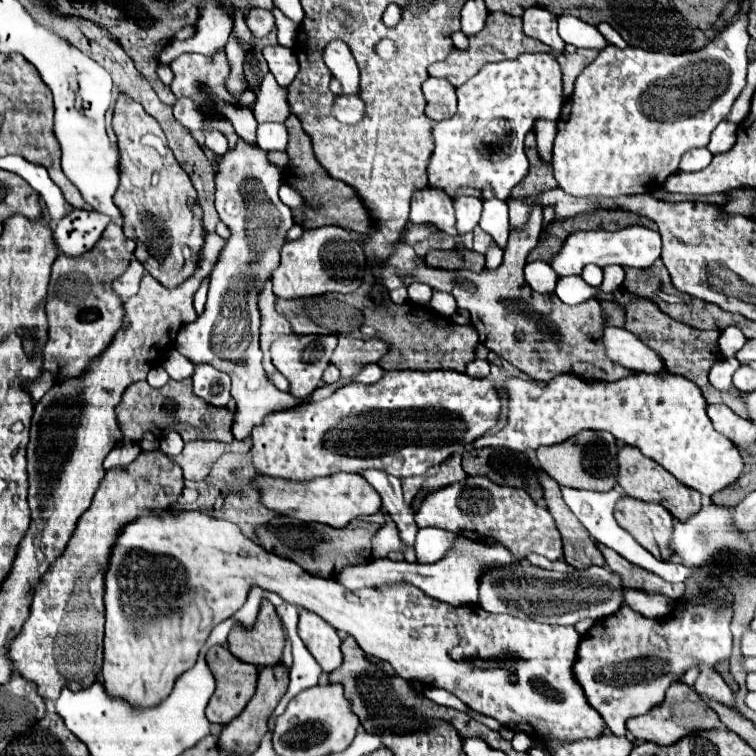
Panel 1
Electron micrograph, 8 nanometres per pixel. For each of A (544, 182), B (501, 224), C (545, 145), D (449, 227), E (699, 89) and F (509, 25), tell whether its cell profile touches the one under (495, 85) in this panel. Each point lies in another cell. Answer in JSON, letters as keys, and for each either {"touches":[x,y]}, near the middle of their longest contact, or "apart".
{"A":{"touches":[528,163]},"B":{"touches":[495,198]},"C":{"touches":[544,120]},"D":{"touches":[442,191]},"E":{"touches":[561,110]},"F":{"touches":[503,60]}}

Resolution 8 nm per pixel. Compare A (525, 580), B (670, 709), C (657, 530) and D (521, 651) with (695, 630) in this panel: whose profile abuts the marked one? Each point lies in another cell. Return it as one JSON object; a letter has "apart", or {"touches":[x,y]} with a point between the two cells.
{"A":{"touches":[609,615]},"B":{"touches":[652,707]},"C":"apart","D":{"touches":[582,687]}}

